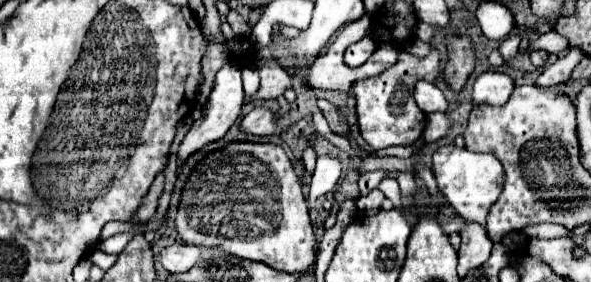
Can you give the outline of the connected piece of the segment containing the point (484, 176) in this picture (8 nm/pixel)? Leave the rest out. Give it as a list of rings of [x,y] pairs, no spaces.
[[[443,145],[433,153],[433,173],[441,193],[457,211],[457,215],[461,215],[465,221],[477,221],[485,225],[487,211],[491,203],[497,201],[505,183],[503,165],[499,163],[499,159],[489,153],[471,153],[455,145]]]

